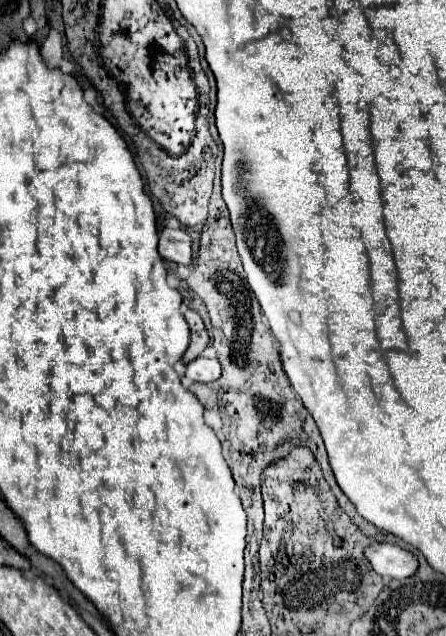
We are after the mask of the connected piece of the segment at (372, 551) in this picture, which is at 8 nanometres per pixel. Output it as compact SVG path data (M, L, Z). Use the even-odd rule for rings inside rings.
M372 542L364 550L364 556L370 562L370 568L382 578L410 578L418 568L418 562L410 552L392 544Z

